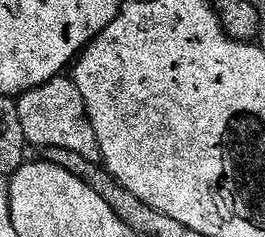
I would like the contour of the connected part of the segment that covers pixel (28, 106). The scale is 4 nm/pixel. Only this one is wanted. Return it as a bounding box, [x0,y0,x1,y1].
[18,78,101,162]

